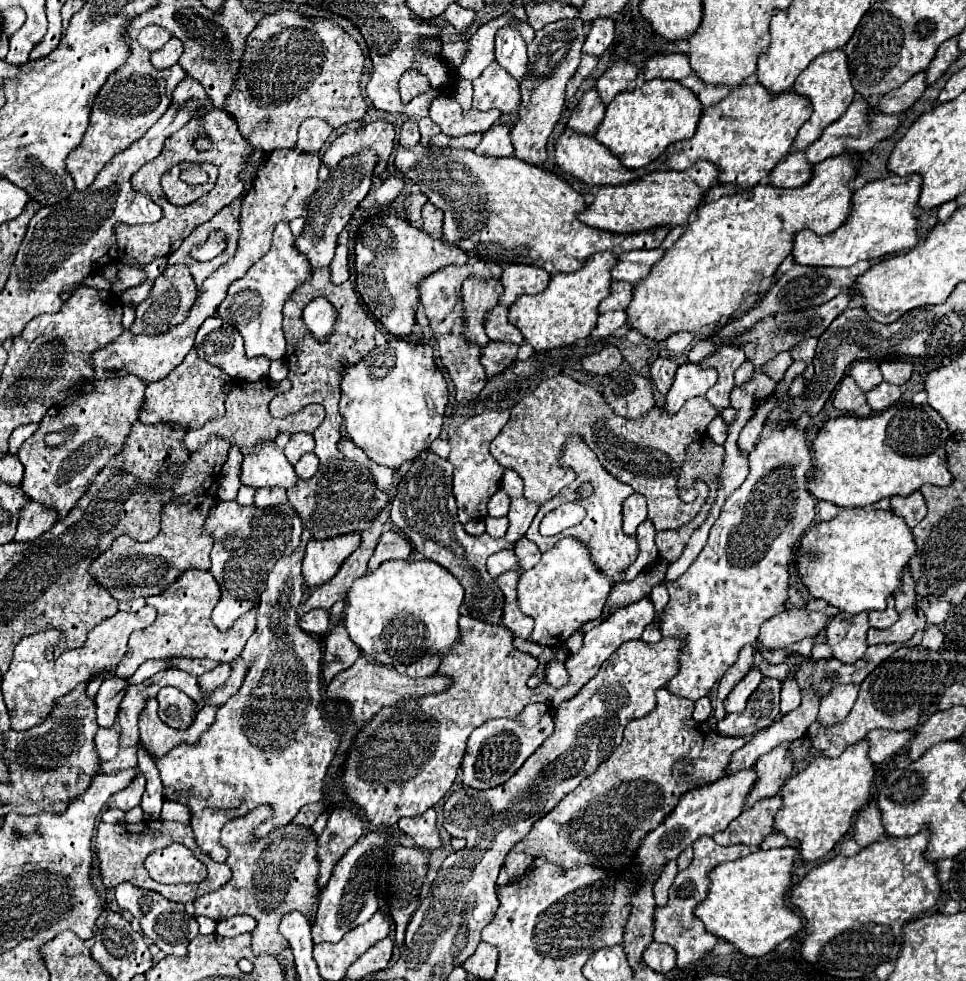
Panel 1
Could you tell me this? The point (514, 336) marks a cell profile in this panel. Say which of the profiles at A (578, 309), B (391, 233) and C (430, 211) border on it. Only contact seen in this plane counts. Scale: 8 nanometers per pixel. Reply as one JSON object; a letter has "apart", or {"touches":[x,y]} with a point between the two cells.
{"A":{"touches":[515,325]},"B":"apart","C":"apart"}

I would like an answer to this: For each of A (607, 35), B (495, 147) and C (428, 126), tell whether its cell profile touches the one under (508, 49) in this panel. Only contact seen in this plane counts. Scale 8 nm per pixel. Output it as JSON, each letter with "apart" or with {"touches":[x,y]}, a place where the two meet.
{"A":"apart","B":"apart","C":"apart"}

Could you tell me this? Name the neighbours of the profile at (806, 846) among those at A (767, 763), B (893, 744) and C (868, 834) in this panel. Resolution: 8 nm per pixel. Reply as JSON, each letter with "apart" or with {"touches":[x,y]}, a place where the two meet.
{"A":{"touches":[783,784]},"B":{"touches":[868,752]},"C":{"touches":[859,811]}}

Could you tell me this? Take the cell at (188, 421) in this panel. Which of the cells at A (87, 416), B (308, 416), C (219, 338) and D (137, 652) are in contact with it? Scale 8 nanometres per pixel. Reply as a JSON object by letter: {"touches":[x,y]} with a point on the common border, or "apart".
{"A":{"touches":[144,402]},"B":{"touches":[217,417]},"C":{"touches":[215,365]},"D":"apart"}

